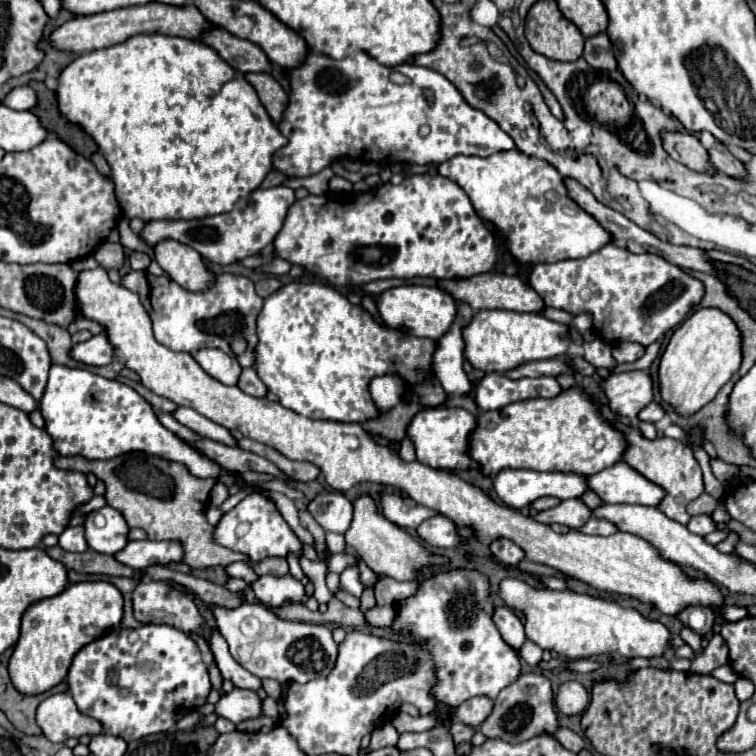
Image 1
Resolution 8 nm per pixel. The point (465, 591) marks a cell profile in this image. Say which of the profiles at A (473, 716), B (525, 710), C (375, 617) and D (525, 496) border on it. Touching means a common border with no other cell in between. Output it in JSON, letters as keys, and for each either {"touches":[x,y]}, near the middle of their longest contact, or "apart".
{"A":{"touches":[474,697]},"B":{"touches":[509,684]},"C":{"touches":[394,615]},"D":"apart"}

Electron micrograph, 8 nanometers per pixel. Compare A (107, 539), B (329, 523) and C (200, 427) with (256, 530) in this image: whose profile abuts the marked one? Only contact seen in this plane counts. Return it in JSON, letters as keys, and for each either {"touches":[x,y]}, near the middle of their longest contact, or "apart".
{"A":"apart","B":"apart","C":"apart"}

